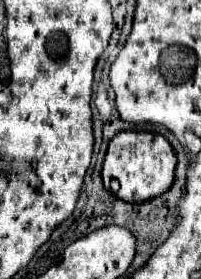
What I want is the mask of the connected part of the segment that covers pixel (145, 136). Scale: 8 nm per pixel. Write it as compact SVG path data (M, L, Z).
M120 131L108 145L102 177L106 179L106 183L110 183L112 179L120 183L120 199L138 203L148 201L150 197L158 197L170 189L170 185L174 183L176 163L176 153L166 137L150 131Z

